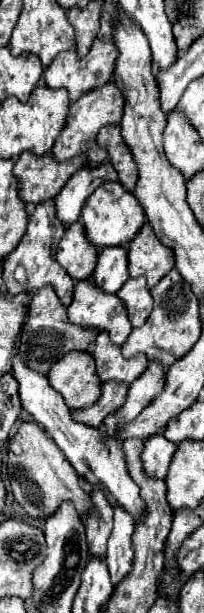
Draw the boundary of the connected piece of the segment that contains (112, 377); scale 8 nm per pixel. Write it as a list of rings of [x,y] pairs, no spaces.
[[[100,333],[96,337],[94,347],[90,351],[92,351],[92,357],[96,361],[96,375],[102,383],[118,381],[118,383],[128,383],[130,385],[148,367],[148,359],[144,355],[124,359],[120,355],[120,347],[112,345],[106,333]]]

